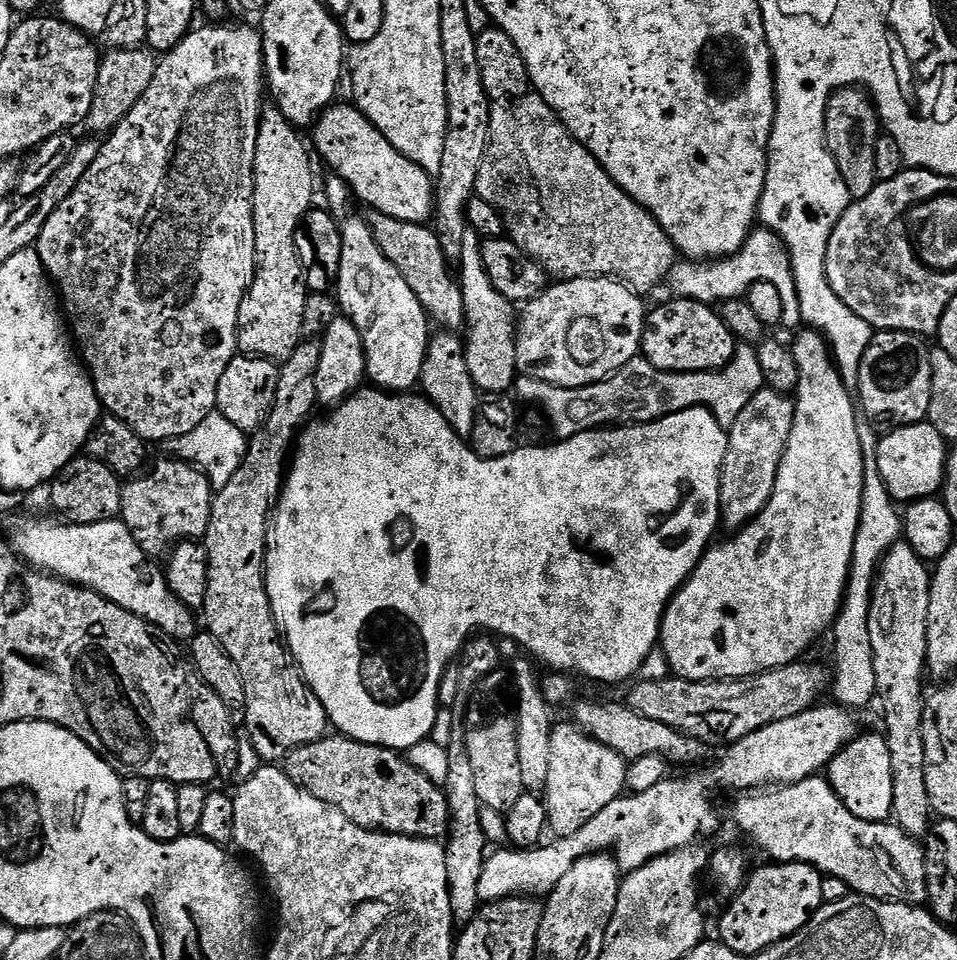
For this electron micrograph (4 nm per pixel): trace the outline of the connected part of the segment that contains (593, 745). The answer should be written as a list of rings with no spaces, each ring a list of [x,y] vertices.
[[[557,723],[552,730],[550,778],[546,789],[548,828],[563,838],[586,827],[599,812],[610,806],[610,802],[625,795],[628,765],[629,761],[602,746],[602,742],[591,740],[575,723]]]

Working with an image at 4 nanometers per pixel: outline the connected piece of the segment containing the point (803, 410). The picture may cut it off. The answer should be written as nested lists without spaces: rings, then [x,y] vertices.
[[[800,330],[795,333],[794,338],[796,341],[791,341],[790,347],[794,354],[794,362],[798,362],[798,370],[800,371],[800,385],[797,388],[797,395],[800,396],[800,400],[795,401],[796,406],[796,427],[794,429],[794,439],[791,441],[790,447],[786,453],[786,459],[783,468],[780,469],[780,477],[776,480],[776,493],[772,495],[772,501],[768,504],[768,507],[758,516],[754,523],[745,527],[742,531],[739,531],[729,544],[717,543],[715,546],[709,547],[708,551],[704,553],[704,559],[700,561],[696,566],[696,571],[688,577],[683,588],[672,597],[672,602],[668,606],[668,611],[664,614],[664,623],[662,625],[662,648],[664,644],[664,653],[662,653],[663,659],[667,661],[669,669],[677,677],[685,680],[747,680],[749,676],[759,676],[761,672],[772,672],[776,668],[784,668],[788,664],[797,663],[801,659],[800,656],[824,631],[831,629],[837,620],[837,617],[842,611],[842,605],[848,591],[848,580],[852,570],[852,555],[854,554],[854,548],[856,546],[856,535],[860,529],[860,515],[864,510],[866,503],[866,475],[864,476],[864,444],[860,441],[860,420],[856,417],[856,408],[858,412],[858,404],[852,401],[852,396],[848,393],[849,385],[846,383],[843,376],[840,374],[840,369],[836,367],[835,359],[830,351],[830,345],[819,332],[815,330]]]

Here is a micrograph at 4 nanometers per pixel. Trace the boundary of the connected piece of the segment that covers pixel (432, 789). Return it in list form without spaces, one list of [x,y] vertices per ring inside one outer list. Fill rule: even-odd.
[[[329,734],[323,740],[319,740],[314,744],[308,744],[305,748],[296,749],[286,761],[286,771],[295,784],[299,784],[300,787],[307,790],[310,794],[314,794],[314,798],[334,806],[339,812],[346,814],[346,818],[350,822],[354,822],[354,826],[367,828],[369,832],[386,832],[390,836],[413,836],[415,840],[435,840],[437,842],[443,841],[448,835],[452,822],[452,811],[448,805],[447,791],[443,787],[433,784],[432,780],[426,778],[426,774],[419,772],[399,751],[391,748],[380,748],[377,744],[367,744],[366,742],[351,740],[343,734]]]

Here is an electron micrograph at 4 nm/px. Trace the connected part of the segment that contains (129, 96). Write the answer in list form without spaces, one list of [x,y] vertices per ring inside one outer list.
[[[122,48],[112,50],[100,61],[100,74],[96,97],[86,121],[86,128],[92,132],[111,134],[119,128],[120,123],[135,110],[136,103],[148,95],[153,84],[156,83],[156,69],[158,67],[157,53],[142,48]]]

